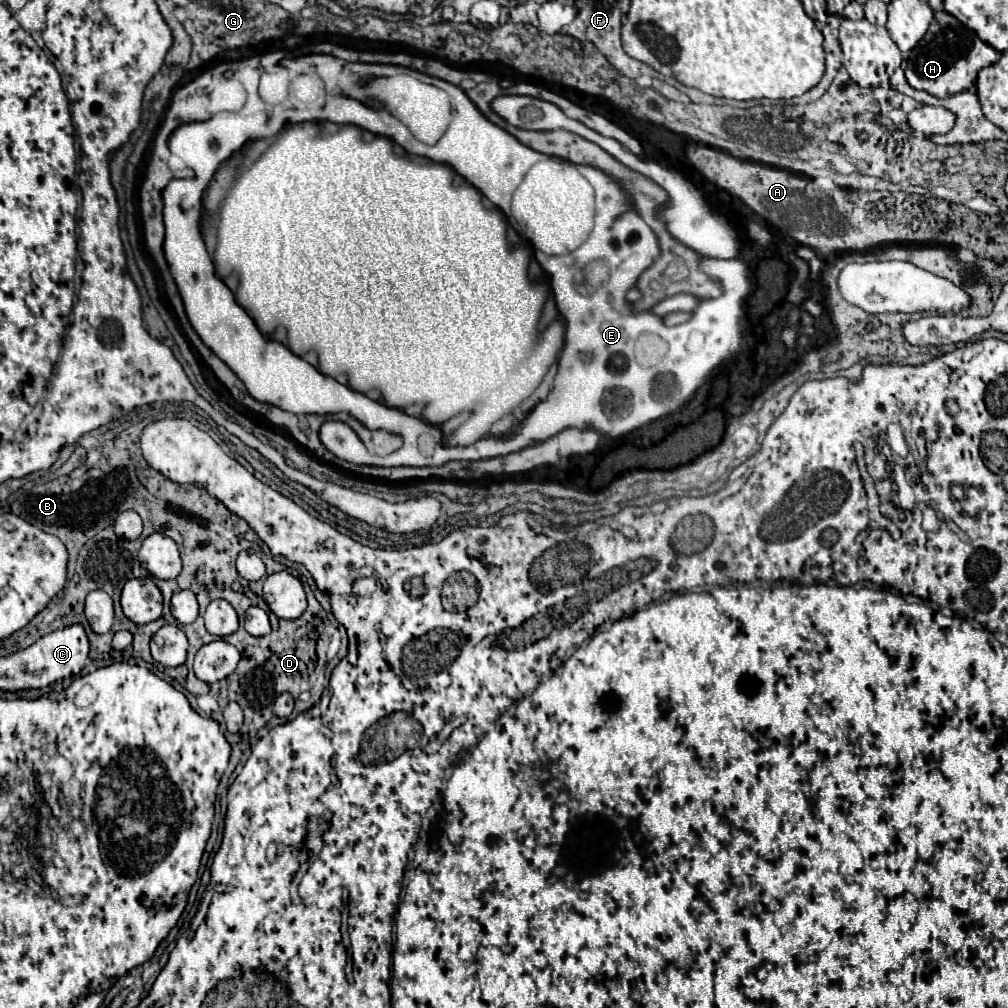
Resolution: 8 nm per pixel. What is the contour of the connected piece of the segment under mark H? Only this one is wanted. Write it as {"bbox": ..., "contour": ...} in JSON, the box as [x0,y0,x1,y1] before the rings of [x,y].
{"bbox":[906,11,1000,97],"contour":[[[940,11],[934,15],[934,21],[924,35],[924,39],[910,51],[906,65],[906,79],[914,89],[928,91],[936,97],[948,97],[960,91],[970,89],[976,83],[980,69],[996,63],[1000,53],[978,39],[974,31],[964,27],[956,17]]]}

